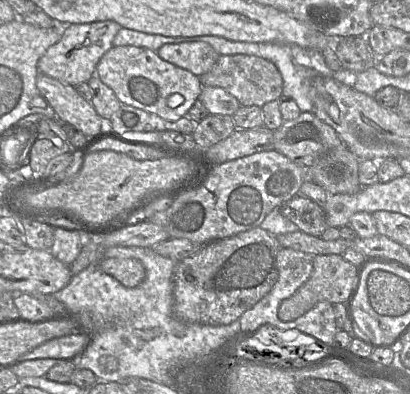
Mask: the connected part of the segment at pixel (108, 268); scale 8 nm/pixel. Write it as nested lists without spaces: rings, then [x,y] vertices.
[[[103,258],[98,262],[98,266],[104,273],[114,277],[127,288],[138,286],[146,277],[143,264],[136,259]]]

